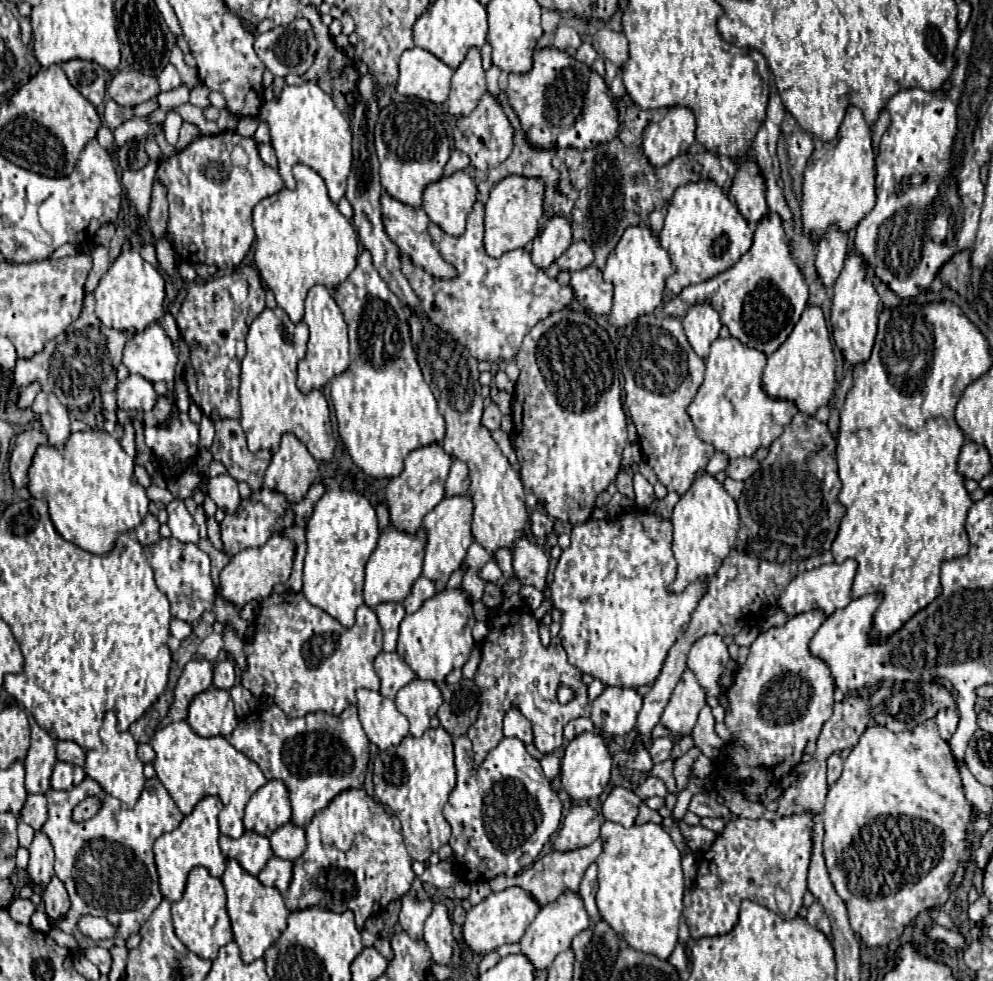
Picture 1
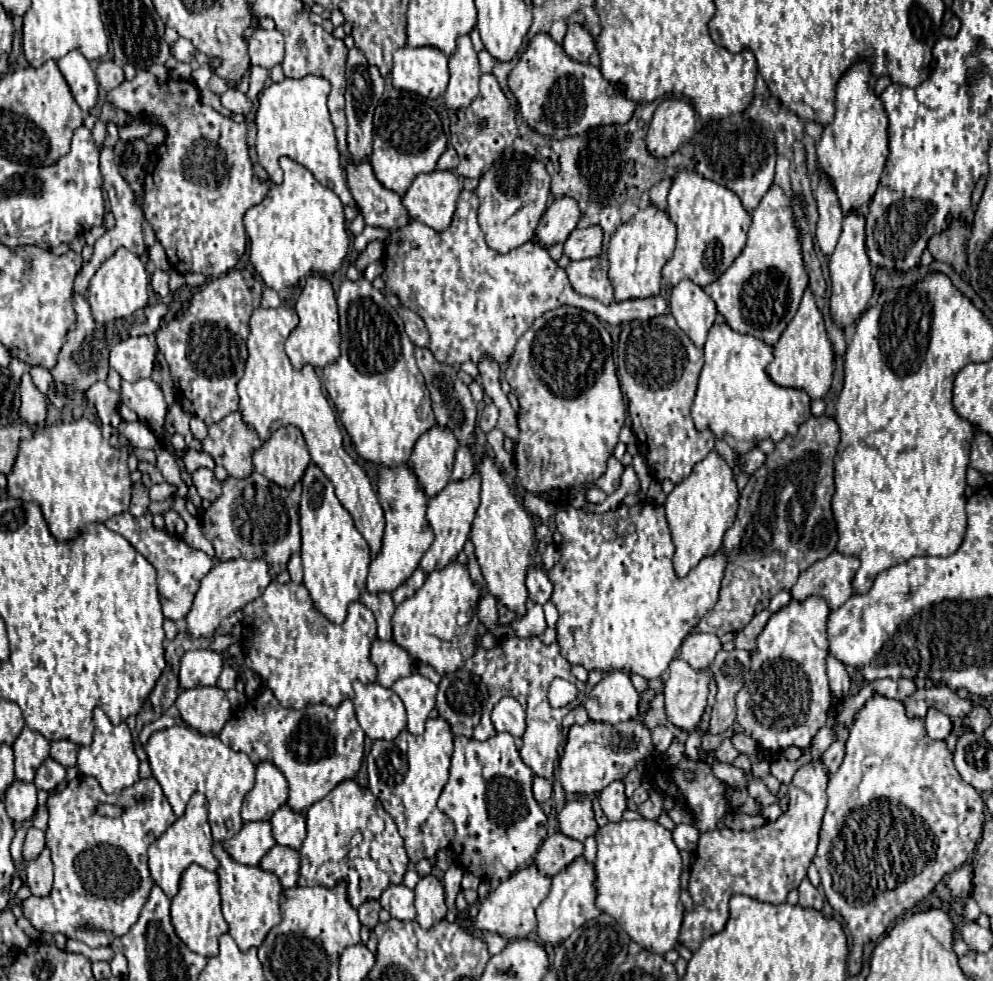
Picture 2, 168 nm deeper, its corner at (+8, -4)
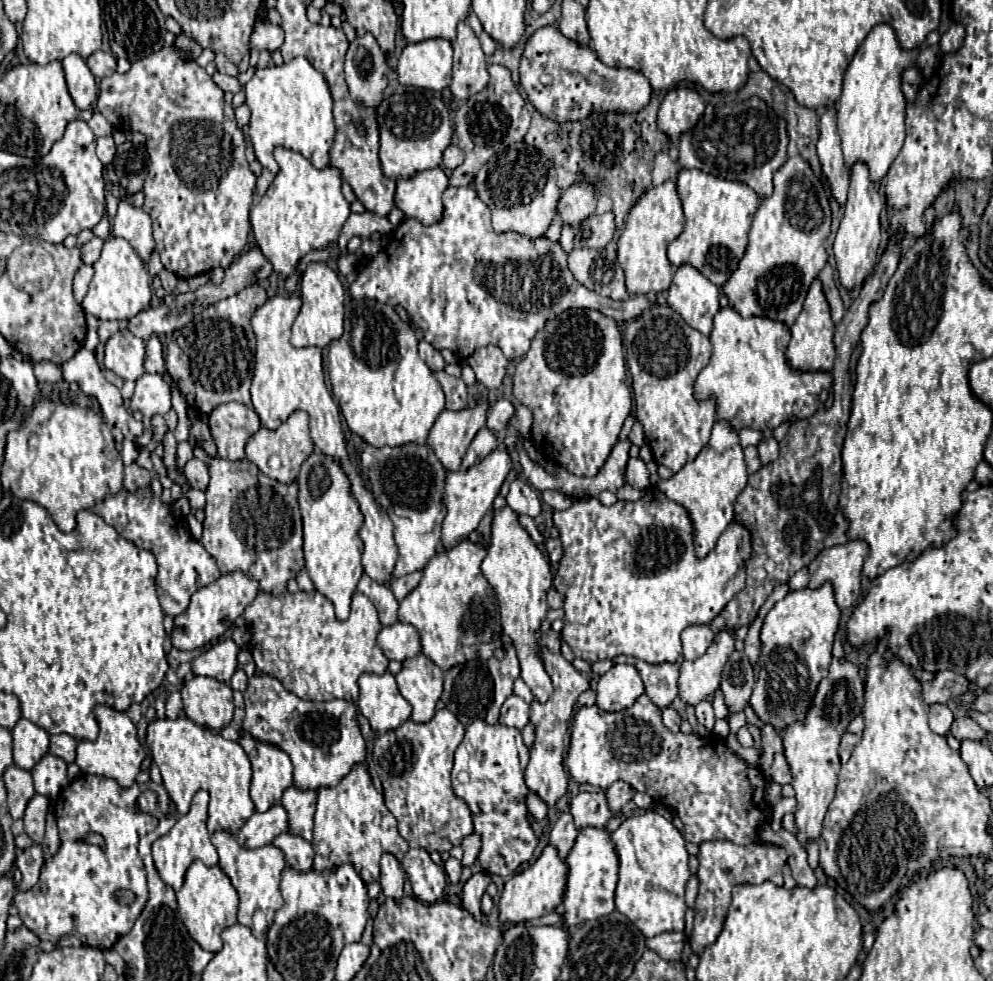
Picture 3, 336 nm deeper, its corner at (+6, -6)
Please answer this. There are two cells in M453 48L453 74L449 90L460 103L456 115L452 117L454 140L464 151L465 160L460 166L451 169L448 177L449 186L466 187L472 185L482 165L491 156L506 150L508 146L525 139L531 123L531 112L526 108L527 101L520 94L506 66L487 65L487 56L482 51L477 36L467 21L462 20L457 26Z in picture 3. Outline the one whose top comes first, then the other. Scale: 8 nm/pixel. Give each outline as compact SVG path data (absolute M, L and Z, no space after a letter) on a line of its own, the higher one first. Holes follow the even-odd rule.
M462 20L457 26L453 48L453 74L449 90L456 102L465 102L486 87L489 80L487 56L482 51L477 36L467 21Z
M491 64L487 65L487 72L489 80L486 87L465 102L460 102L460 108L455 108L456 115L452 117L454 140L464 151L465 160L460 166L451 169L449 186L472 185L482 165L496 153L506 150L515 142L523 141L530 127L531 112L526 108L527 101L512 80L510 70L500 64Z

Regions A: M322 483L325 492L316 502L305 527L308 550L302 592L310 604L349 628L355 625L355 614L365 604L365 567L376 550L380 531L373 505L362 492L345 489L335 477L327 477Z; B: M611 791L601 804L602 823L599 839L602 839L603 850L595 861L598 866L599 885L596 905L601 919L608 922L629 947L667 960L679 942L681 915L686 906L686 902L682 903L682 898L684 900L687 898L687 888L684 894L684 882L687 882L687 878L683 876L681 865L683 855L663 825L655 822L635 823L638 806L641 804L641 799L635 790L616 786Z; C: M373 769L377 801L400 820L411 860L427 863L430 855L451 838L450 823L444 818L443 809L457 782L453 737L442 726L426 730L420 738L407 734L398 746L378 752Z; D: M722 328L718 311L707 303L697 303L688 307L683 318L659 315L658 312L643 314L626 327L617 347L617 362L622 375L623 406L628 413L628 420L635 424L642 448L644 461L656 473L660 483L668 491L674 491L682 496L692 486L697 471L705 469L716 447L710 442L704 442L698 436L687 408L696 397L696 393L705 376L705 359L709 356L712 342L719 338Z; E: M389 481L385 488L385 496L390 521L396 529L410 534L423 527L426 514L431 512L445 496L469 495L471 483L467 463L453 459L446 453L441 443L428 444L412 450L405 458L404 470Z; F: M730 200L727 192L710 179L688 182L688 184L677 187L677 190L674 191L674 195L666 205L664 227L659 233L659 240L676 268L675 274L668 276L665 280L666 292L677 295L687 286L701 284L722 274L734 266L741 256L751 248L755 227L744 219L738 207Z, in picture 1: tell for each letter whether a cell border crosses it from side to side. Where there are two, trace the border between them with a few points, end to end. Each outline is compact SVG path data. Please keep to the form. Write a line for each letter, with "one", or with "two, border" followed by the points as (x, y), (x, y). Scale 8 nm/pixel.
A: one
B: two, border (602, 820), (621, 823), (625, 826), (635, 823)
C: one
D: two, border (681, 319), (683, 332), (691, 347), (704, 359)
E: two, border (453, 459), (445, 479), (445, 495)
F: one

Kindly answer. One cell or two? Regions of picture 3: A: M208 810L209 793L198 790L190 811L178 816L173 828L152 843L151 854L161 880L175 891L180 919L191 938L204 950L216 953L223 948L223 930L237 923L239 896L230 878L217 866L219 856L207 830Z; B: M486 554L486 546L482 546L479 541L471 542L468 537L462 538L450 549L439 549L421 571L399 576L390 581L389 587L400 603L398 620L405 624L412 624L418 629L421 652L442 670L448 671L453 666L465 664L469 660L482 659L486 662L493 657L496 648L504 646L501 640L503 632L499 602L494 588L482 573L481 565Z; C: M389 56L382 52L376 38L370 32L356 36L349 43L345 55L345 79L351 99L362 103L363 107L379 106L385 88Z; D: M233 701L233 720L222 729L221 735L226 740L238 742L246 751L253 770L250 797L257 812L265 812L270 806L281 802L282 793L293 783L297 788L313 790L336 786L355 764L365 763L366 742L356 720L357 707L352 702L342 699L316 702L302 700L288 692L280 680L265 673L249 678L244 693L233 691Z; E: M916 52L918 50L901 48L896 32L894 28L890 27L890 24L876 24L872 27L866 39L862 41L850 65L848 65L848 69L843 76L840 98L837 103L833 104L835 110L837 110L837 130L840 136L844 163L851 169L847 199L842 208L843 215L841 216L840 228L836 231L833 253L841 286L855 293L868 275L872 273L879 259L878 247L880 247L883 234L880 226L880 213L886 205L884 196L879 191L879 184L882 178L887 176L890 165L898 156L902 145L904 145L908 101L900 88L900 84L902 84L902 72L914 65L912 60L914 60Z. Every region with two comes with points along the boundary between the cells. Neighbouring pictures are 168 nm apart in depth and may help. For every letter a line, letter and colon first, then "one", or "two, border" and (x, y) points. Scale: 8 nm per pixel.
A: two, border (216, 866), (207, 865), (200, 859), (196, 859), (187, 868), (182, 884), (175, 891)
B: two, border (421, 571), (419, 582), (401, 602)
C: one
D: two, border (243, 693), (242, 726), (255, 738), (274, 743), (286, 753), (292, 764), (293, 782)
E: two, border (850, 167), (856, 161), (861, 160), (866, 164), (869, 177), (878, 184)

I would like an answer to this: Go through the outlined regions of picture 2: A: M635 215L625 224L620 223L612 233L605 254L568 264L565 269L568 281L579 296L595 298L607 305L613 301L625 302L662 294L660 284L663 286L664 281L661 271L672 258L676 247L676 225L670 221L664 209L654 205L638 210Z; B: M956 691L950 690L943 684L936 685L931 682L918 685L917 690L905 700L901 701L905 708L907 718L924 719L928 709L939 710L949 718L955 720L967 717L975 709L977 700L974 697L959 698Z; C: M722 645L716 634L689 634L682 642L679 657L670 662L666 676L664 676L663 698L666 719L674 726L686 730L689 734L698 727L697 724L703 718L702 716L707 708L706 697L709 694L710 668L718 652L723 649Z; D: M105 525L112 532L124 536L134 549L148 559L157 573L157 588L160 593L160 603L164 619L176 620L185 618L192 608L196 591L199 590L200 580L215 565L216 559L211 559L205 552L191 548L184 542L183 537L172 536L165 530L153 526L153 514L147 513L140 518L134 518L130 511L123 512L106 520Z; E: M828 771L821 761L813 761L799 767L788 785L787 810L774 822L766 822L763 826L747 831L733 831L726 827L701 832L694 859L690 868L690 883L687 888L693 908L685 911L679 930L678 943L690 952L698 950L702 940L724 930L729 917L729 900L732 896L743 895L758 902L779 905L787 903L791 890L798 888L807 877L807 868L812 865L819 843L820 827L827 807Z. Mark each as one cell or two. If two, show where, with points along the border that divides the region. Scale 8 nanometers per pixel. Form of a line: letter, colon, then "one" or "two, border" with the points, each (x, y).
A: two, border (605, 254), (607, 278), (611, 283), (614, 300)
B: one
C: two, border (678, 657), (696, 670), (707, 669), (709, 671)
D: one
E: one

